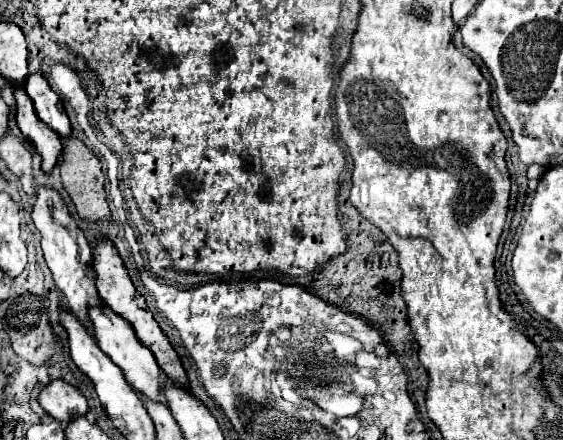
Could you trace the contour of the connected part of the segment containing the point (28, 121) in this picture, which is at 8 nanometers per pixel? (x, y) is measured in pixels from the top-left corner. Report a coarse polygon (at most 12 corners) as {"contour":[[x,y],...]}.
{"contour":[[16,88],[16,122],[42,156],[50,174],[62,158],[60,136],[34,112],[24,88]]}

